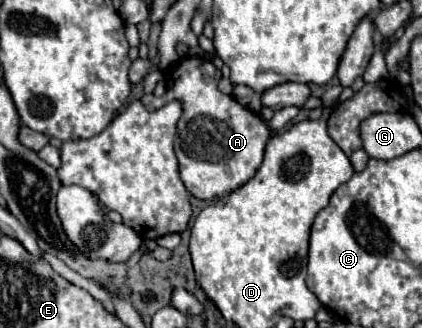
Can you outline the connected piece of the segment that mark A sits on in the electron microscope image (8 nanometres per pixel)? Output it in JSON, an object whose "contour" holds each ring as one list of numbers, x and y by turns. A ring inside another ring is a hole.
{"contour":[[203,57,181,59,167,77,165,95,143,95,141,99,149,111,157,111,157,103,167,101,183,103,183,115,177,121,175,133,175,155,181,181,193,197,209,201,217,195,227,195,255,175,271,131,253,111,217,89,215,65,211,61]]}

